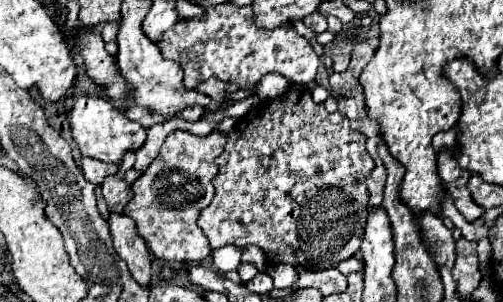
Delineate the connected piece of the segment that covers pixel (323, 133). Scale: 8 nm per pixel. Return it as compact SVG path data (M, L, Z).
M293 85L287 93L277 97L271 103L271 107L273 109L253 109L253 113L249 113L243 121L239 121L239 125L229 133L227 147L225 147L223 155L217 157L217 161L215 161L217 167L219 167L219 173L213 179L217 193L215 193L211 205L207 209L203 209L203 213L199 217L199 227L205 233L205 237L209 239L212 249L226 245L236 245L239 248L243 248L245 245L257 245L257 247L263 249L269 265L285 263L285 265L291 265L291 267L307 267L307 269L313 269L313 271L337 267L337 263L341 263L343 259L349 259L351 255L355 255L359 251L359 243L363 241L363 227L367 223L369 191L365 187L365 179L373 171L375 161L365 151L365 135L359 135L359 131L353 131L349 127L349 119L345 115L341 115L339 111L327 113L327 109L323 105L315 105L307 87Z

